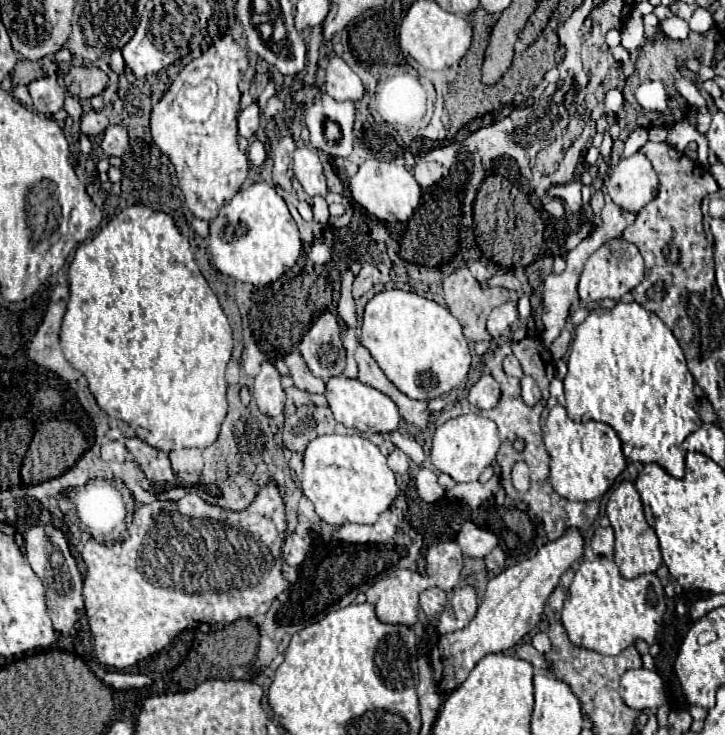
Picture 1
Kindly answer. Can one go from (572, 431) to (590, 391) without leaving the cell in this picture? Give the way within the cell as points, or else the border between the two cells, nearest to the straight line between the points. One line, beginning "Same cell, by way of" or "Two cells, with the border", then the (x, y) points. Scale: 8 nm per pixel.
Two cells, with the border (562, 381), (568, 416), (574, 422), (586, 423), (587, 421), (595, 420), (596, 422), (603, 422), (612, 426), (620, 437), (624, 456), (629, 462)

